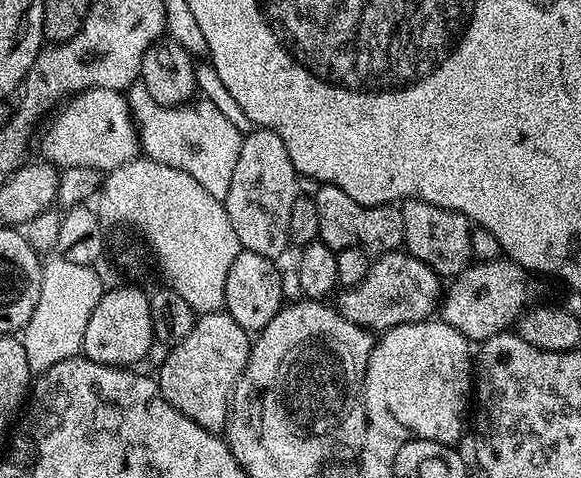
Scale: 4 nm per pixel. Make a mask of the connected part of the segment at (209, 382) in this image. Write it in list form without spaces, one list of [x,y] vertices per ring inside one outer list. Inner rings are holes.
[[[221,310],[199,315],[192,326],[192,334],[167,351],[170,353],[162,369],[156,372],[158,389],[173,408],[192,418],[196,426],[221,433],[230,415],[230,398],[235,395],[242,371],[250,361],[251,343],[251,337],[229,312]]]

